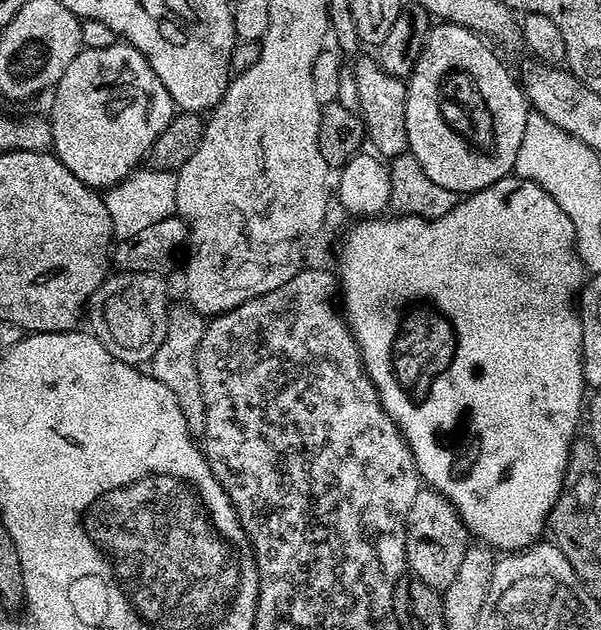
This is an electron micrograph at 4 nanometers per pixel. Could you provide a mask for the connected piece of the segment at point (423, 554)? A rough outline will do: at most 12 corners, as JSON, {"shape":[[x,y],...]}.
{"shape":[[420,487],[407,515],[407,567],[425,586],[457,578],[469,533]]}

